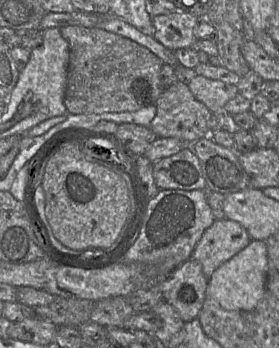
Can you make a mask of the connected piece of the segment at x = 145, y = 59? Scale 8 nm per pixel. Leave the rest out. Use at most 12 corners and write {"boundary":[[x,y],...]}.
{"boundary":[[64,26],[69,114],[135,112],[165,87],[148,48]]}

